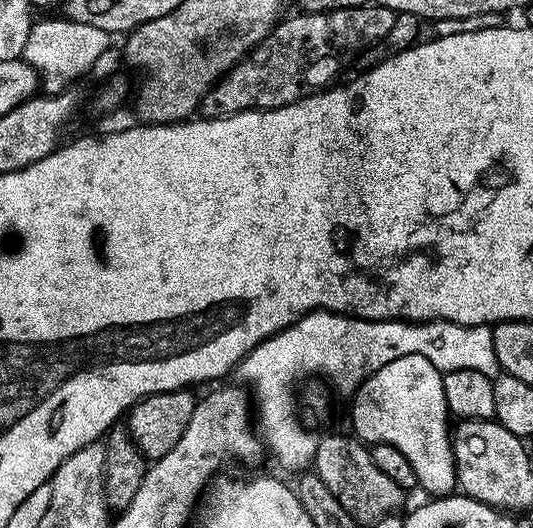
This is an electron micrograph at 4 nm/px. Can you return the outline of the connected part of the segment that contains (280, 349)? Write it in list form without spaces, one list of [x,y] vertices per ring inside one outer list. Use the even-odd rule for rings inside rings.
[[[307,312],[288,328],[261,341],[237,369],[237,376],[244,380],[242,383],[254,397],[257,431],[264,449],[269,456],[271,452],[281,467],[294,474],[310,469],[320,437],[307,432],[295,413],[295,387],[299,380],[306,376],[328,376],[341,391],[351,394],[363,381],[381,370],[381,366],[389,366],[389,362],[405,354],[421,354],[429,358],[429,362],[442,373],[478,370],[480,374],[494,378],[501,372],[493,350],[493,334],[486,324],[454,324],[448,320],[360,320],[341,312]]]

